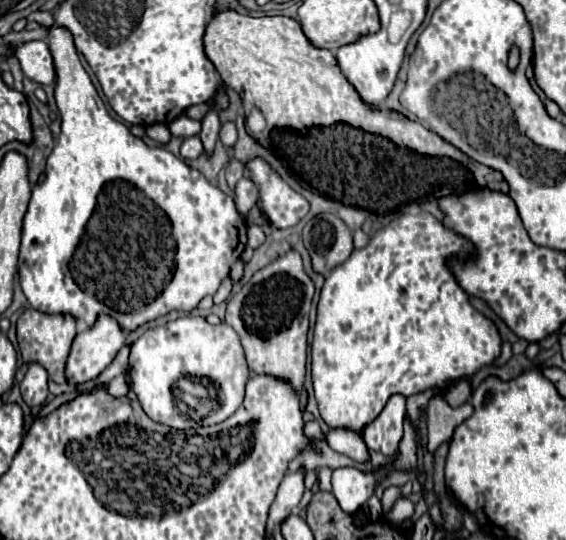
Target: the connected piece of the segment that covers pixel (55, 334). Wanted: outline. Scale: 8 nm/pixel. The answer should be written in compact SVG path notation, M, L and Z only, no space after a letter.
M25 309L17 321L17 341L25 363L39 363L45 367L55 383L65 383L65 361L75 337L75 317L47 315L35 309Z

